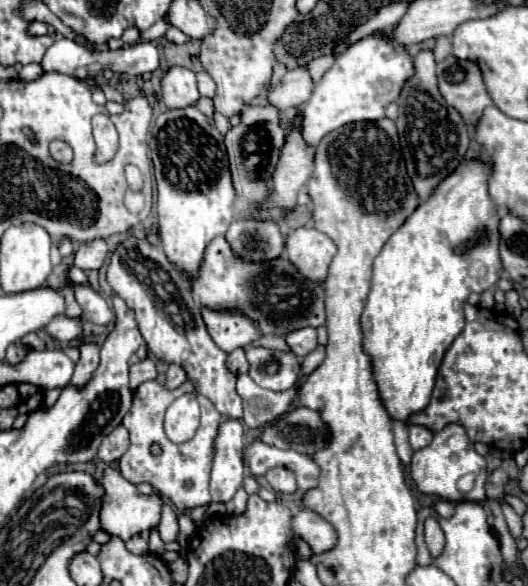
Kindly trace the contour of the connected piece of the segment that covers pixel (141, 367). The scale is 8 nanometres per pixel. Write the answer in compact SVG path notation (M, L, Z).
M143 359L143 361L137 361L135 365L131 365L129 379L131 379L133 389L137 389L141 383L145 383L149 379L155 379L155 377L157 377L157 369L155 369L153 359Z

